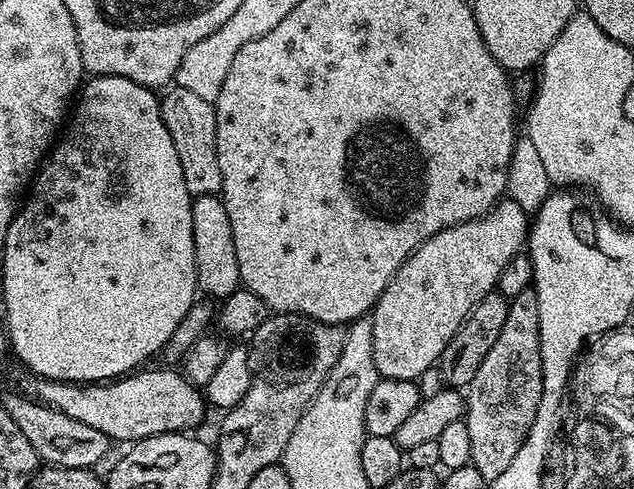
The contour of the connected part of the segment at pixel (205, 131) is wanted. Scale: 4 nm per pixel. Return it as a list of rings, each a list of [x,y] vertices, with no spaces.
[[[177,85],[171,86],[166,93],[160,99],[162,116],[168,133],[172,133],[172,145],[176,145],[176,153],[180,153],[180,165],[184,169],[184,185],[188,185],[188,193],[192,197],[218,195],[222,190],[222,178],[216,153],[216,113],[213,103]]]

